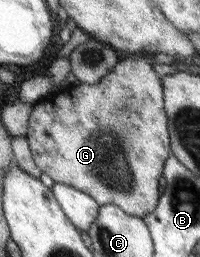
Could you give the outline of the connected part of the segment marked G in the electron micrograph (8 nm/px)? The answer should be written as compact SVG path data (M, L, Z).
M147 54L123 56L120 62L113 67L113 70L105 75L99 83L72 85L61 93L43 98L31 112L26 136L36 166L41 170L41 173L47 174L55 183L71 184L73 188L80 189L81 192L92 196L93 200L96 200L100 206L114 204L124 209L126 213L141 218L155 211L159 204L159 178L161 178L161 172L164 172L165 164L172 152L167 110L164 109L164 85L162 79L157 77L153 70L150 56Z

